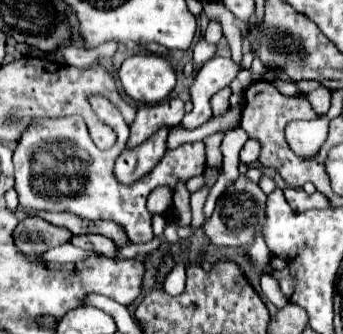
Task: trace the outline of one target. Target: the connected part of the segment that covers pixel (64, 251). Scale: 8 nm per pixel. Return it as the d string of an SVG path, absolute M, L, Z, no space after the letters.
M66 243L66 245L60 245L56 249L50 249L50 251L44 251L40 255L42 261L54 261L54 263L74 263L74 261L80 261L84 257L92 257L96 253L90 253L90 251L84 251L84 249L78 249L74 247L72 243Z

